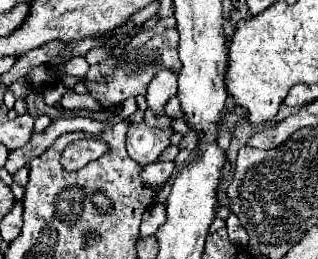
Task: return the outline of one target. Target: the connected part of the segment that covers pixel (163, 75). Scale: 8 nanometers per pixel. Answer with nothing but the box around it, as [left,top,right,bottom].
[145,68,177,114]

